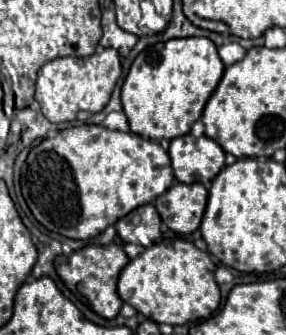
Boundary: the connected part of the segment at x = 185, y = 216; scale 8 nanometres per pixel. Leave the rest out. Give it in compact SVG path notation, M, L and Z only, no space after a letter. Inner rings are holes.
M173 184L155 200L161 220L177 234L193 234L207 206L207 190L203 184Z

